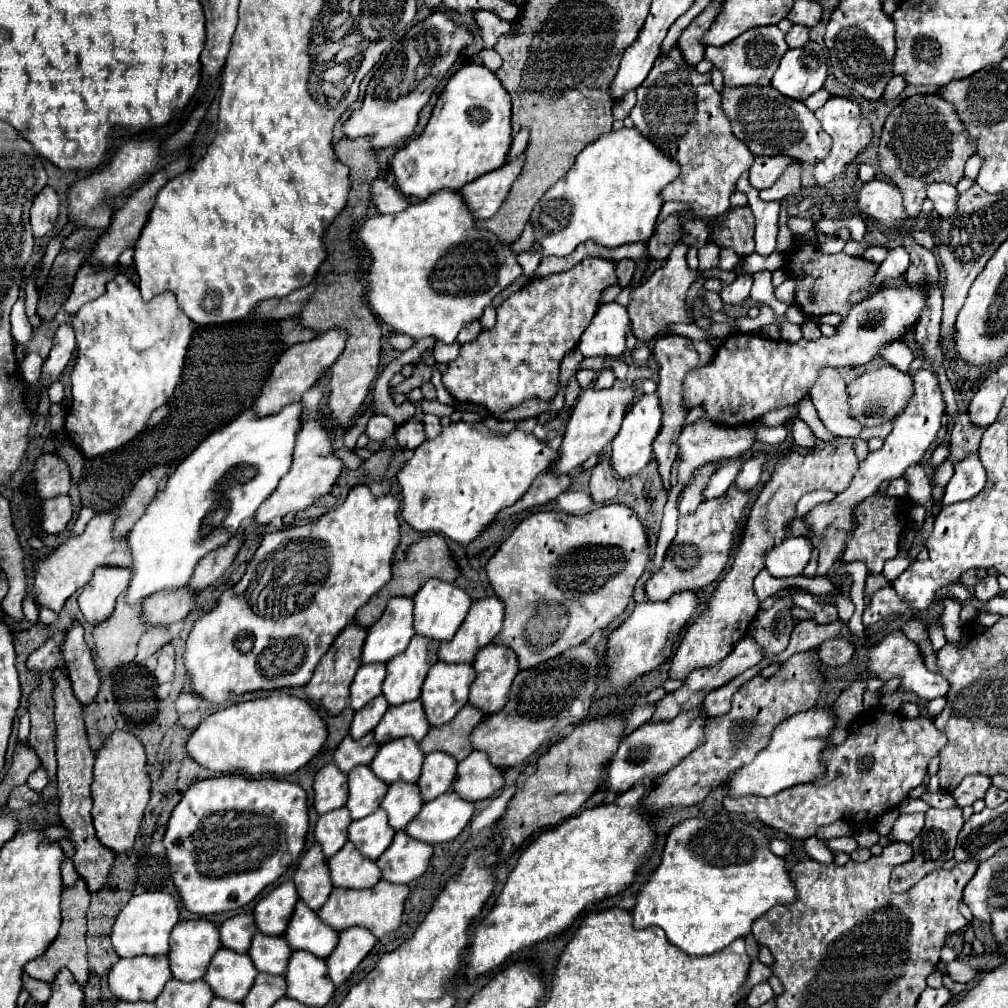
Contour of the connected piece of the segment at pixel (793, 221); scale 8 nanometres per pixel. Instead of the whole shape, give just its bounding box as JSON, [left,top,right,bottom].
[787,216,813,234]

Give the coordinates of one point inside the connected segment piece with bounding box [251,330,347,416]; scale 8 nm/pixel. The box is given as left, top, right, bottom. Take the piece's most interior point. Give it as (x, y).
(301, 366)

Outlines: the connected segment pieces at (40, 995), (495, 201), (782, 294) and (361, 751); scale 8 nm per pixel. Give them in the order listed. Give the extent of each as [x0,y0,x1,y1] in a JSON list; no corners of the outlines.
[[23,976,49,1004],[459,154,525,220],[775,278,795,304],[333,734,379,774]]

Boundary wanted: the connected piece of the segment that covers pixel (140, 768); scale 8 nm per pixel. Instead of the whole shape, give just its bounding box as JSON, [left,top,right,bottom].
[93,730,151,852]

